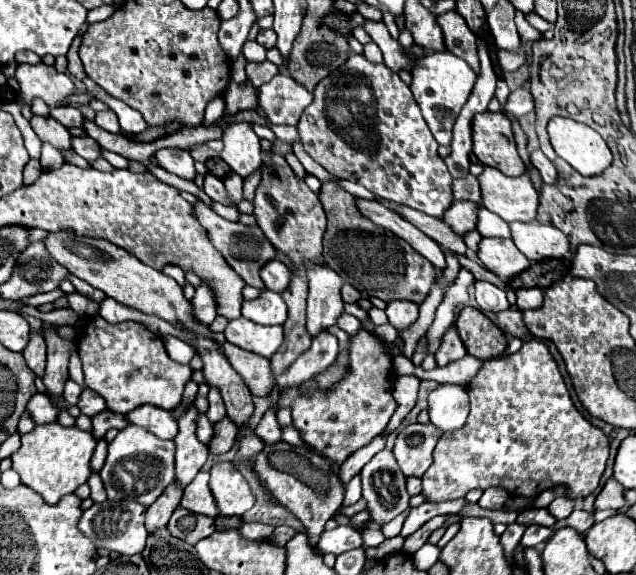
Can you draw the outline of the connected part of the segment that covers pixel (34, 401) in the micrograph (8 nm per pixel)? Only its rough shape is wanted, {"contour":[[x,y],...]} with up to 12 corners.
{"contour":[[42,392],[30,398],[36,424],[54,422],[58,410]]}

